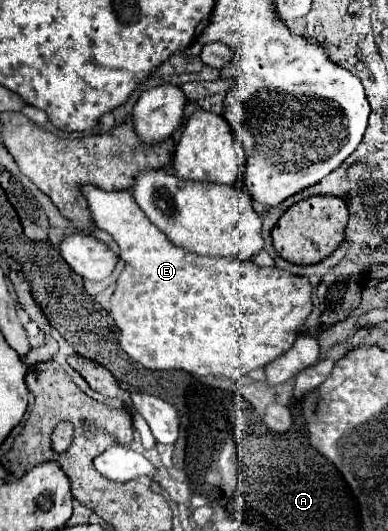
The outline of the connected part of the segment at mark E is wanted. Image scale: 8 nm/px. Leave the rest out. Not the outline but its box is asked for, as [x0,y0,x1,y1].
[82,186,314,380]

